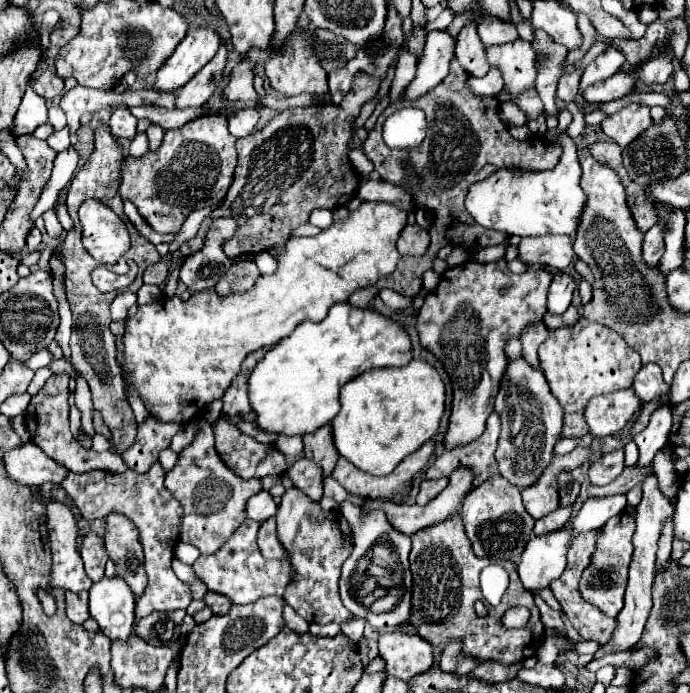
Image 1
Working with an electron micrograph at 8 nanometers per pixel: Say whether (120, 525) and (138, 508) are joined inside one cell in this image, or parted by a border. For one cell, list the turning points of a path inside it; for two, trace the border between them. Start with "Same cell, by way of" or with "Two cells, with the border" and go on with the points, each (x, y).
Two cells, with the border (105, 520), (108, 514), (120, 513), (134, 523), (139, 532), (140, 544), (144, 553), (144, 566), (147, 573)

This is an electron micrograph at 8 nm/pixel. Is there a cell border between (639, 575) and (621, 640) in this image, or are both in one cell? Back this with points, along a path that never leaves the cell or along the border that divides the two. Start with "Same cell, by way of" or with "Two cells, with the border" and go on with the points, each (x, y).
Same cell, by way of (630, 606)

